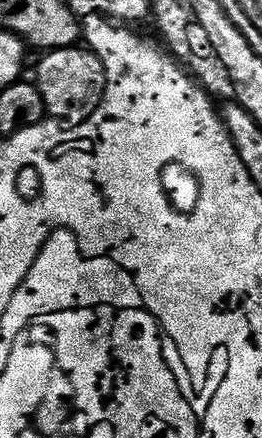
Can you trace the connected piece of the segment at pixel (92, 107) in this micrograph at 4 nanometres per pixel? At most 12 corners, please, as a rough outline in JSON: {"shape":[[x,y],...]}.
{"shape":[[75,45],[47,51],[36,86],[47,116],[89,123],[106,65]]}

